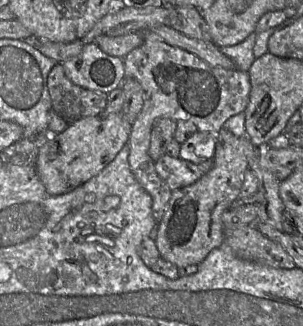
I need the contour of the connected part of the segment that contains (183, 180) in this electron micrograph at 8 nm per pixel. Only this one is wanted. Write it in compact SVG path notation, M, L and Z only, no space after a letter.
M165 153L155 161L155 169L171 190L195 183L212 167L212 160L194 163Z

